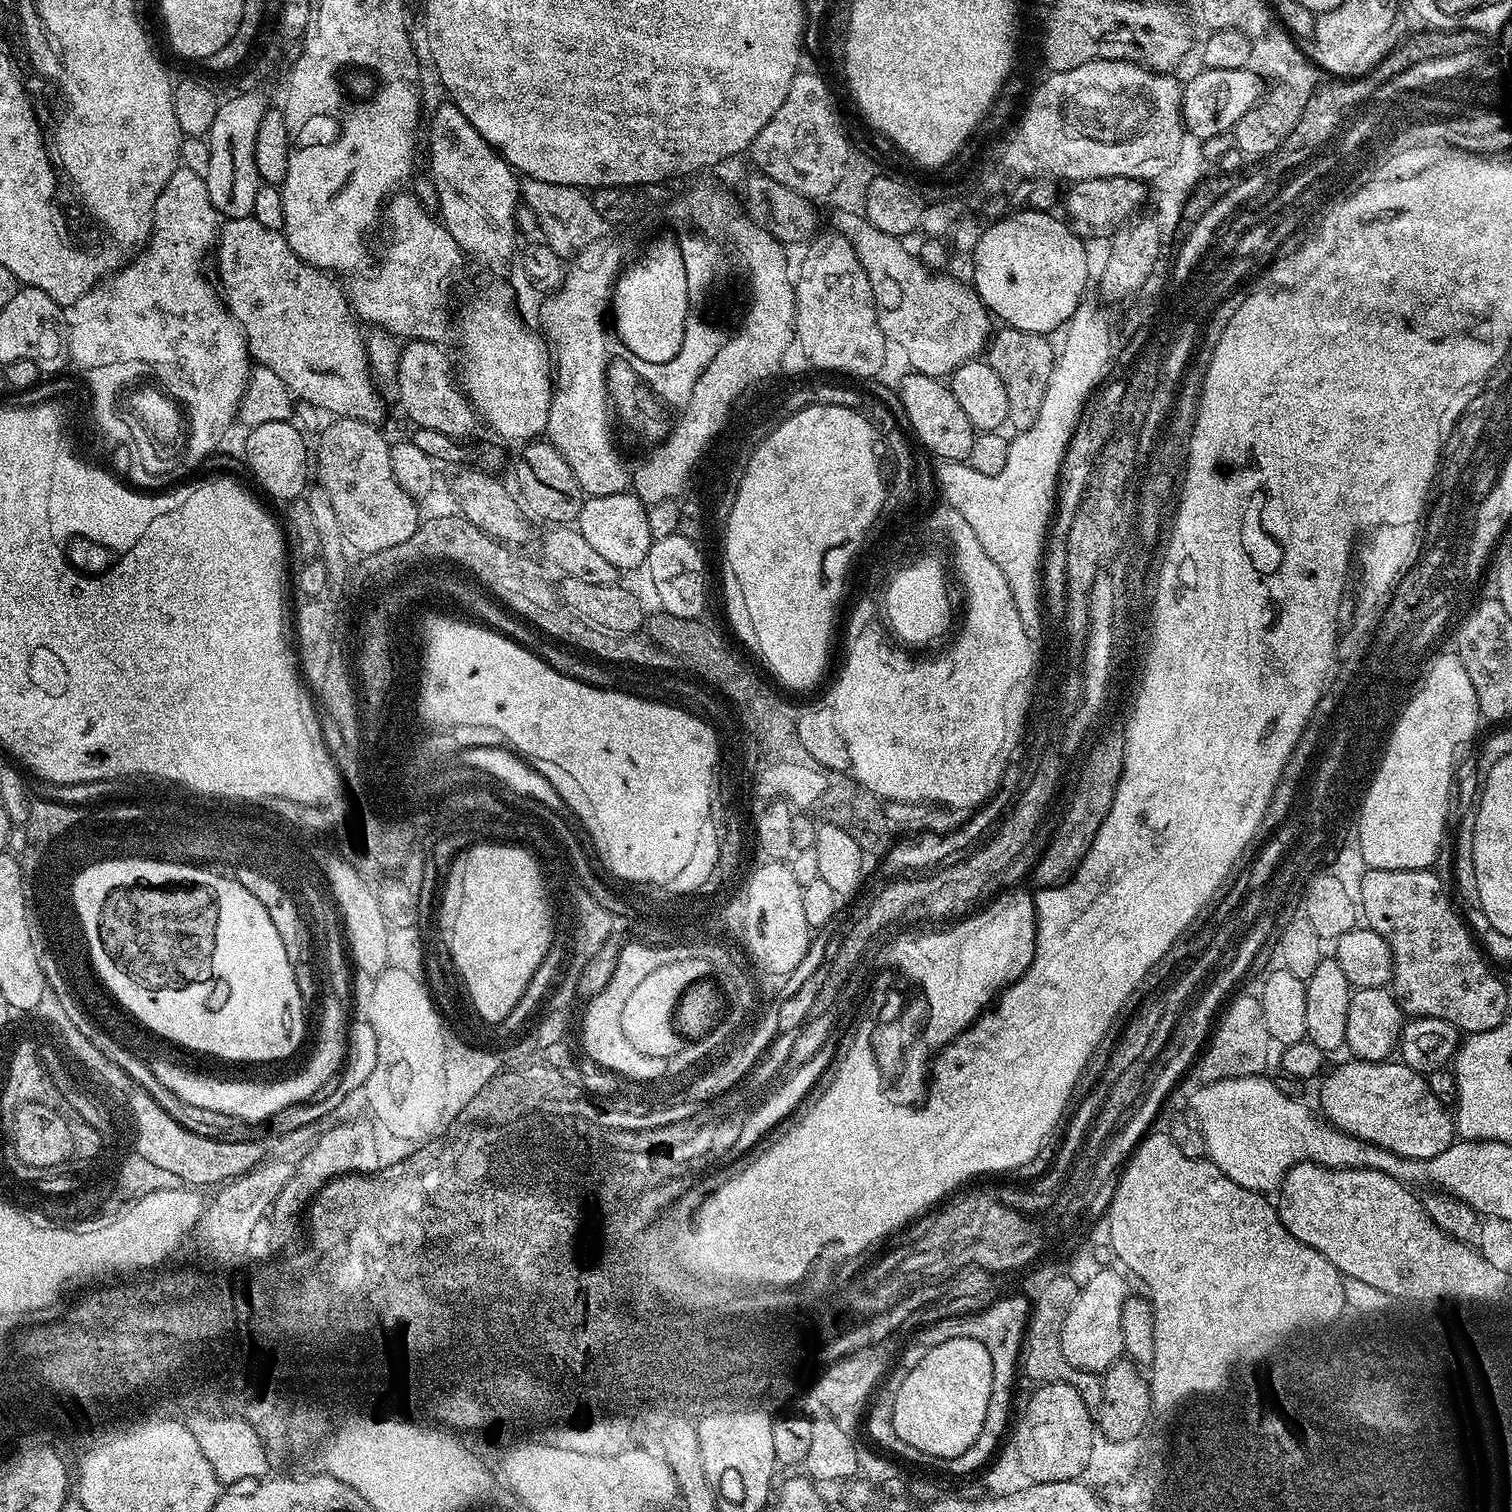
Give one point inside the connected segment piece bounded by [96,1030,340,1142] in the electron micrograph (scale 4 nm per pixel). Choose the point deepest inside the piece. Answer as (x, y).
(296, 1118)

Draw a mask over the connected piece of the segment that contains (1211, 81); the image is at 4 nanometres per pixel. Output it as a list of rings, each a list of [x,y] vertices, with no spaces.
[[[1247,66],[1240,69],[1220,70],[1201,67],[1197,76],[1192,76],[1182,84],[1180,93],[1180,114],[1189,137],[1197,136],[1200,142],[1222,136],[1222,129],[1238,123],[1242,114],[1250,110],[1260,99],[1256,92],[1260,92],[1260,84],[1256,84],[1258,73],[1252,73]]]

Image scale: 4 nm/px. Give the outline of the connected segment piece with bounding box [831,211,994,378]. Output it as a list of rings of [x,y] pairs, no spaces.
[[[840,212],[833,218],[831,226],[835,231],[849,240],[850,246],[857,252],[858,262],[866,272],[870,282],[870,290],[876,302],[877,320],[881,330],[887,333],[892,346],[900,347],[899,355],[914,372],[937,378],[951,377],[958,366],[965,360],[977,359],[987,349],[990,337],[994,332],[994,320],[988,307],[980,301],[975,287],[955,280],[949,274],[934,274],[933,269],[927,268],[919,255],[907,252],[897,237],[886,234],[875,228],[868,217],[856,212]]]

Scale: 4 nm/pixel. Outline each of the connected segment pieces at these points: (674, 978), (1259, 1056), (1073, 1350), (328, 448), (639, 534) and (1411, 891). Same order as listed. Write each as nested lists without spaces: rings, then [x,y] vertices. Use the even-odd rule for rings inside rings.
[[[686,960],[676,961],[672,966],[658,966],[658,970],[650,970],[646,978],[642,978],[642,982],[633,987],[622,1009],[621,1028],[644,1055],[672,1058],[682,1043],[682,1037],[676,1030],[676,1007],[685,990],[696,983],[704,965],[695,960]]]
[[[1243,994],[1227,1001],[1226,1007],[1219,1013],[1194,1072],[1200,1075],[1200,1084],[1213,1084],[1219,1080],[1243,1076],[1258,1076],[1265,1071],[1268,1051],[1271,1048],[1274,1048],[1274,1041],[1266,1030],[1266,1018],[1262,1018],[1259,995]]]
[[[1104,1268],[1096,1272],[1092,1284],[1082,1290],[1081,1297],[1070,1308],[1063,1323],[1062,1352],[1072,1366],[1084,1372],[1100,1374],[1121,1359],[1124,1352],[1121,1310],[1129,1295],[1128,1284],[1120,1273]]]
[[[336,418],[333,424],[320,436],[320,445],[314,448],[314,476],[318,479],[318,487],[330,498],[330,506],[339,513],[338,526],[340,535],[349,549],[357,548],[360,552],[375,554],[390,546],[398,546],[410,538],[422,523],[417,501],[394,478],[394,470],[390,466],[390,440],[380,433],[375,424]]]
[[[624,491],[605,496],[588,496],[585,499],[580,518],[578,531],[606,562],[621,570],[636,568],[645,563],[648,551],[652,545],[650,522],[646,505],[631,491]]]
[[[1368,868],[1358,880],[1358,904],[1362,909],[1363,923],[1371,928],[1374,934],[1381,936],[1392,951],[1390,991],[1400,1003],[1400,1009],[1409,1017],[1429,1016],[1445,1020],[1464,1034],[1494,1030],[1494,1026],[1498,1026],[1504,1021],[1504,1017],[1509,1015],[1508,992],[1504,989],[1503,982],[1488,969],[1489,961],[1485,953],[1478,947],[1469,925],[1452,909],[1448,892],[1434,873],[1435,871],[1422,868]]]

